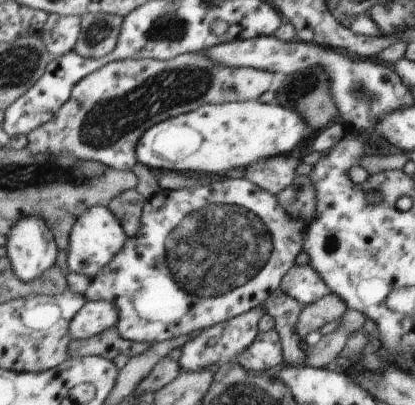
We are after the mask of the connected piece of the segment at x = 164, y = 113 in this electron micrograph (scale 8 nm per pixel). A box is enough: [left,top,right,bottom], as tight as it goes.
[27,52,275,171]

